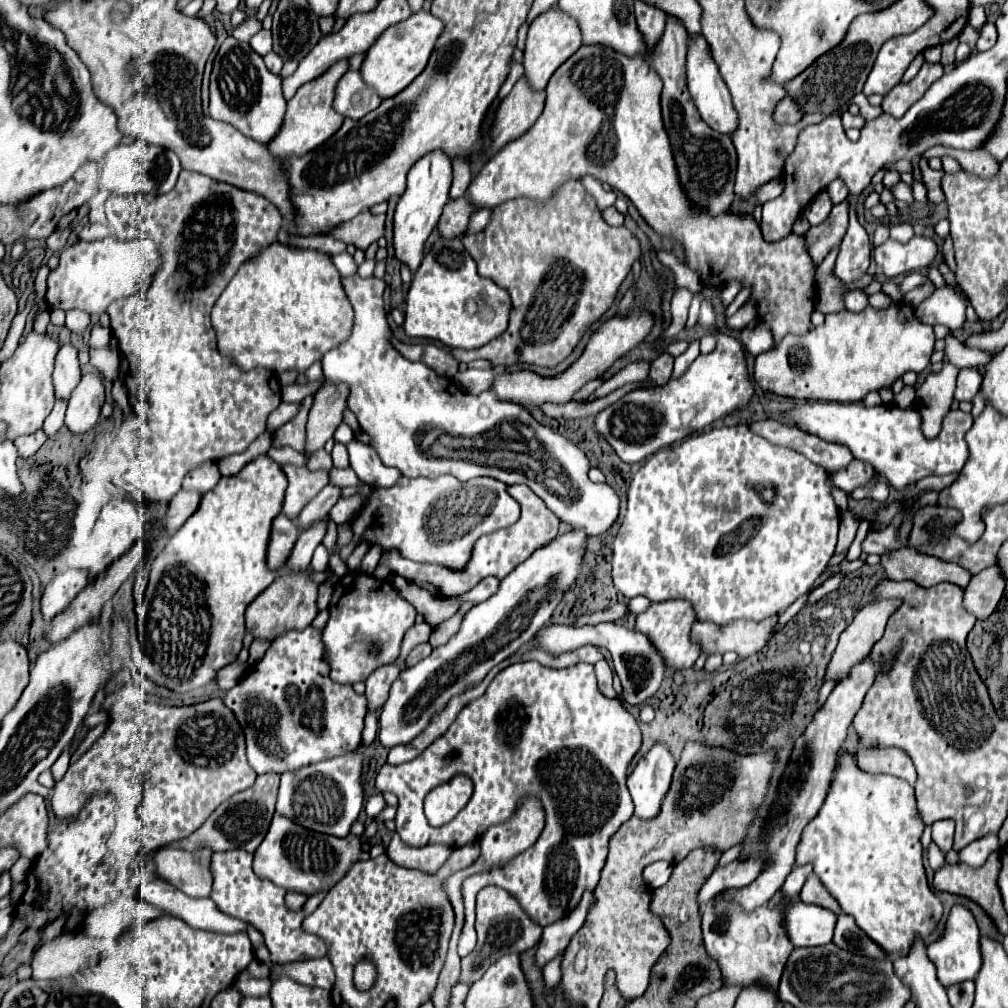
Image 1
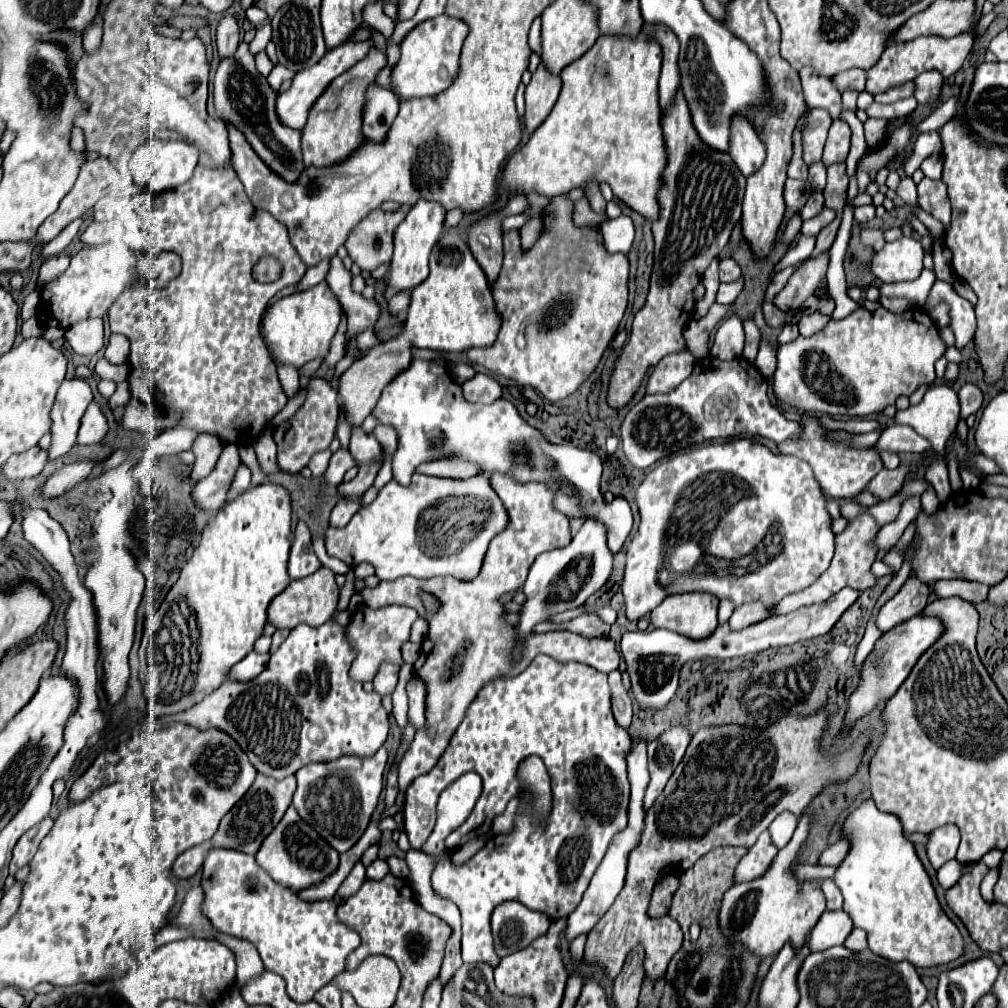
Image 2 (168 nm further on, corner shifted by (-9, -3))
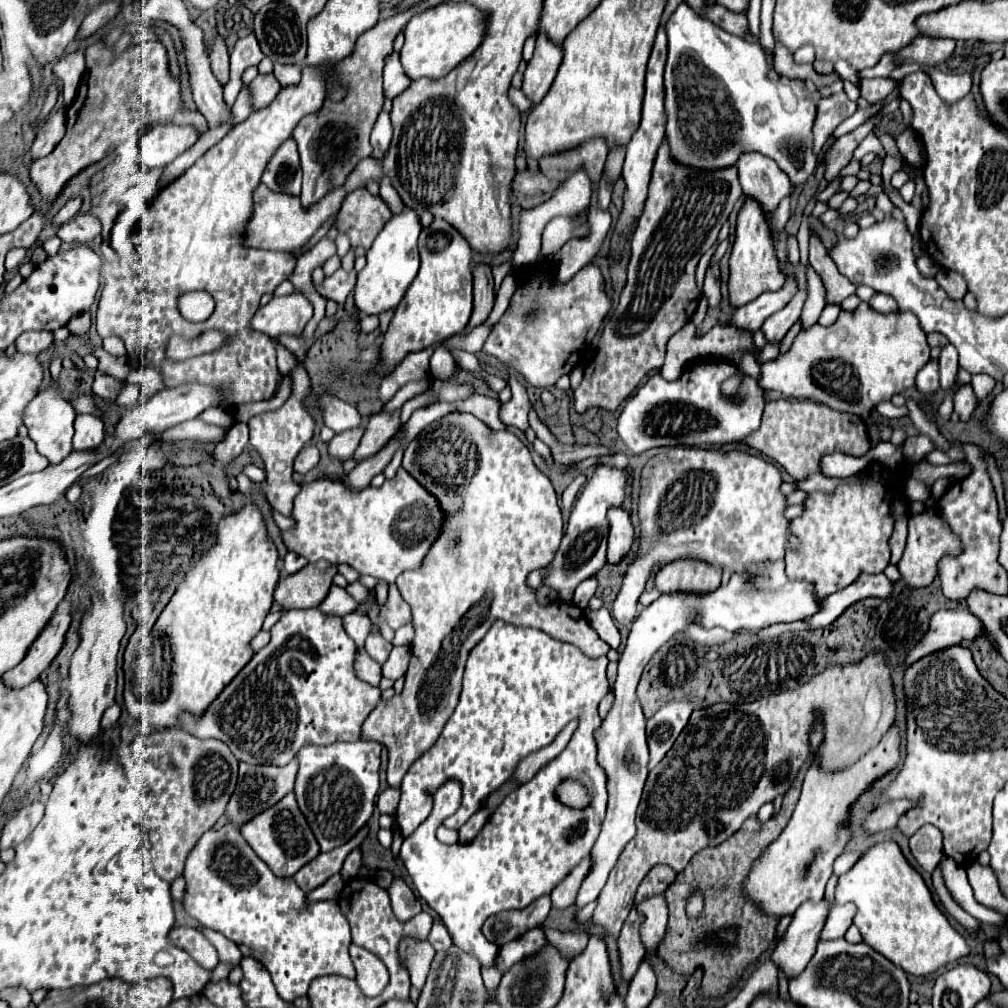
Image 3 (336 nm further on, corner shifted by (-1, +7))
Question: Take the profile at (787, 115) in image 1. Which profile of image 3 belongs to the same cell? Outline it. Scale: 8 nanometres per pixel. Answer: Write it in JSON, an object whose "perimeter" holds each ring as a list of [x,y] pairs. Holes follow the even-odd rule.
{"perimeter":[[[844,93],[842,95],[830,95],[830,97],[822,97],[818,101],[818,109],[816,109],[816,123],[812,127],[812,135],[814,135],[814,151],[816,155],[820,155],[822,147],[826,145],[826,139],[834,133],[834,129],[852,113],[856,111],[856,103],[850,101]]]}

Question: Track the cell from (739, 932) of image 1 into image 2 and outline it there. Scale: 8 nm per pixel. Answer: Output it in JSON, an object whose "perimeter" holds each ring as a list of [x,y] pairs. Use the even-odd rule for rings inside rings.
{"perimeter":[[[810,813],[802,815],[790,843],[776,853],[772,865],[766,869],[764,875],[746,883],[732,885],[722,899],[722,909],[720,909],[722,933],[726,937],[742,941],[762,959],[772,953],[778,953],[786,941],[790,941],[798,949],[798,945],[804,943],[806,935],[818,923],[820,915],[826,911],[826,899],[820,885],[812,881],[800,881],[792,873],[792,867],[798,861],[802,845],[808,837],[810,821],[812,821]]]}

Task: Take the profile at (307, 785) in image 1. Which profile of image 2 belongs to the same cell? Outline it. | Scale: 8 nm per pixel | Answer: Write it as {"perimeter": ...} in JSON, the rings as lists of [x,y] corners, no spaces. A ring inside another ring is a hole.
{"perimeter":[[[380,747],[370,757],[344,755],[330,763],[310,763],[304,765],[298,773],[298,789],[294,793],[292,805],[312,825],[328,845],[338,853],[348,851],[366,831],[370,817],[378,805],[384,781],[384,769],[388,763],[388,753]]]}

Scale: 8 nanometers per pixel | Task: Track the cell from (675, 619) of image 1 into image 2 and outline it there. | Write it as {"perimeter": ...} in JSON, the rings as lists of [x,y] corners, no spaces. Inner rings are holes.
{"perimeter":[[[678,593],[678,595],[668,595],[656,609],[650,613],[650,621],[654,627],[664,627],[672,629],[680,635],[686,637],[696,637],[704,639],[708,633],[714,633],[718,621],[716,621],[716,611],[718,611],[720,599],[712,597],[710,593]]]}

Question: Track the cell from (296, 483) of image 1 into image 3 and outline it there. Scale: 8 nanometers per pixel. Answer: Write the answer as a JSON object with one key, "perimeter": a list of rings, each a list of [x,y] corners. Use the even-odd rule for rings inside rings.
{"perimeter":[[[360,425],[358,429],[352,429],[352,431],[344,431],[340,435],[334,435],[334,439],[328,443],[328,453],[330,457],[334,459],[340,459],[340,461],[346,461],[354,455],[358,443],[360,443],[360,437],[364,433],[364,425]]]}

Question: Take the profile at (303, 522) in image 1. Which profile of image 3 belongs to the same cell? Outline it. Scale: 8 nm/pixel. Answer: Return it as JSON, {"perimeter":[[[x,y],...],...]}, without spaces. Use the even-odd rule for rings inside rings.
{"perimeter":[[[400,411],[370,415],[366,421],[362,441],[354,453],[354,459],[360,461],[368,455],[376,455],[376,451],[380,451],[380,447],[384,447],[384,443],[388,443],[394,437],[394,433],[398,431],[398,427],[400,427],[398,417],[400,417]]]}

